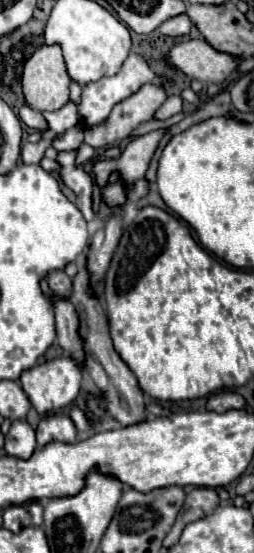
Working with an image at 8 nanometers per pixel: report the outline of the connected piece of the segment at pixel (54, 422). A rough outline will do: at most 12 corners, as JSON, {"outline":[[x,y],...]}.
{"outline":[[67,414],[43,418],[35,433],[39,448],[77,442]]}

